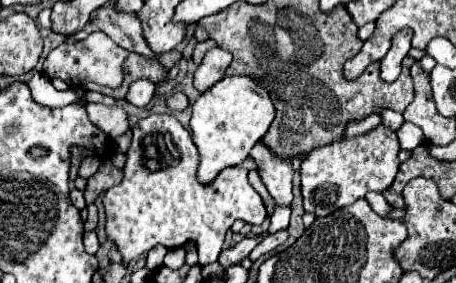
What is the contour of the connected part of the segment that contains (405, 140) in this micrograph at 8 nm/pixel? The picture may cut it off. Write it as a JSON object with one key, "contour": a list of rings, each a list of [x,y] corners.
{"contour":[[[405,121],[395,133],[397,133],[397,137],[399,137],[401,147],[403,147],[403,149],[409,149],[409,151],[415,149],[415,145],[423,141],[423,133],[419,131],[419,127],[415,127],[413,123],[407,123],[407,121]]]}

